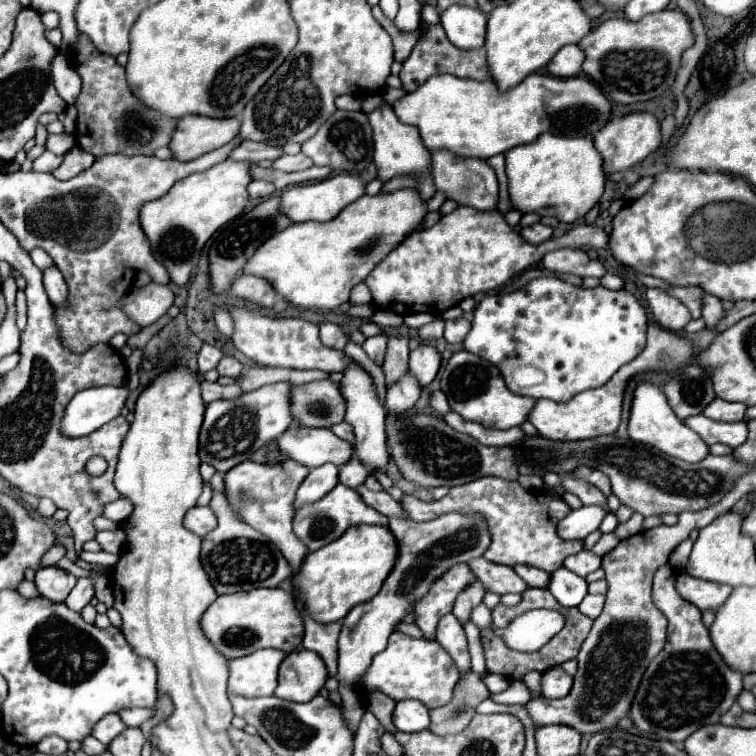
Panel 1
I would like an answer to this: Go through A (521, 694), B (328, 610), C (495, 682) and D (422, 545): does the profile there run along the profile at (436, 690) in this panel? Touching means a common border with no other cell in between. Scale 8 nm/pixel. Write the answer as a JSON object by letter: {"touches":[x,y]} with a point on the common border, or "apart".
{"A":"apart","B":"apart","C":"apart","D":{"touches":[373,658]}}

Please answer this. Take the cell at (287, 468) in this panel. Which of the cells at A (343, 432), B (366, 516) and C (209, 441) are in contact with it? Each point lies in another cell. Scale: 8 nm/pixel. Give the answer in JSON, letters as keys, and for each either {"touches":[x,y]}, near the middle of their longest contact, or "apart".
{"A":"apart","B":{"touches":[297,535]},"C":{"touches":[236,465]}}

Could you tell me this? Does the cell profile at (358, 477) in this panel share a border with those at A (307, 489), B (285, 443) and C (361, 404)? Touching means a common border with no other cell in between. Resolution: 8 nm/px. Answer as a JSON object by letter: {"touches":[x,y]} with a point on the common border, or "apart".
{"A":{"touches":[338,474]},"B":{"touches":[346,461]},"C":{"touches":[362,462]}}

